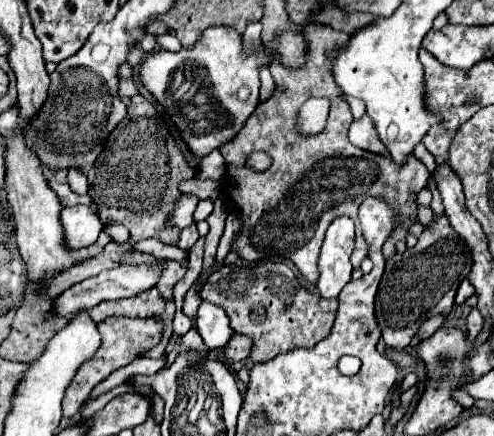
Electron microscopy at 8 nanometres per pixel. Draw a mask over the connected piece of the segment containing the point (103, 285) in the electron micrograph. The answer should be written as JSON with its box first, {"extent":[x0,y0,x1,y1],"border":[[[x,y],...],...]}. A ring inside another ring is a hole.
{"extent":[53,263,163,315],"border":[[[139,263],[139,265],[121,265],[119,269],[111,269],[111,271],[101,271],[97,277],[89,277],[73,287],[69,287],[67,291],[63,291],[57,299],[53,309],[57,311],[57,315],[69,315],[73,311],[81,311],[81,309],[89,309],[95,307],[101,301],[107,299],[123,299],[123,297],[133,297],[139,295],[143,291],[149,291],[151,287],[157,285],[157,279],[161,277],[163,265],[161,263]]]}

